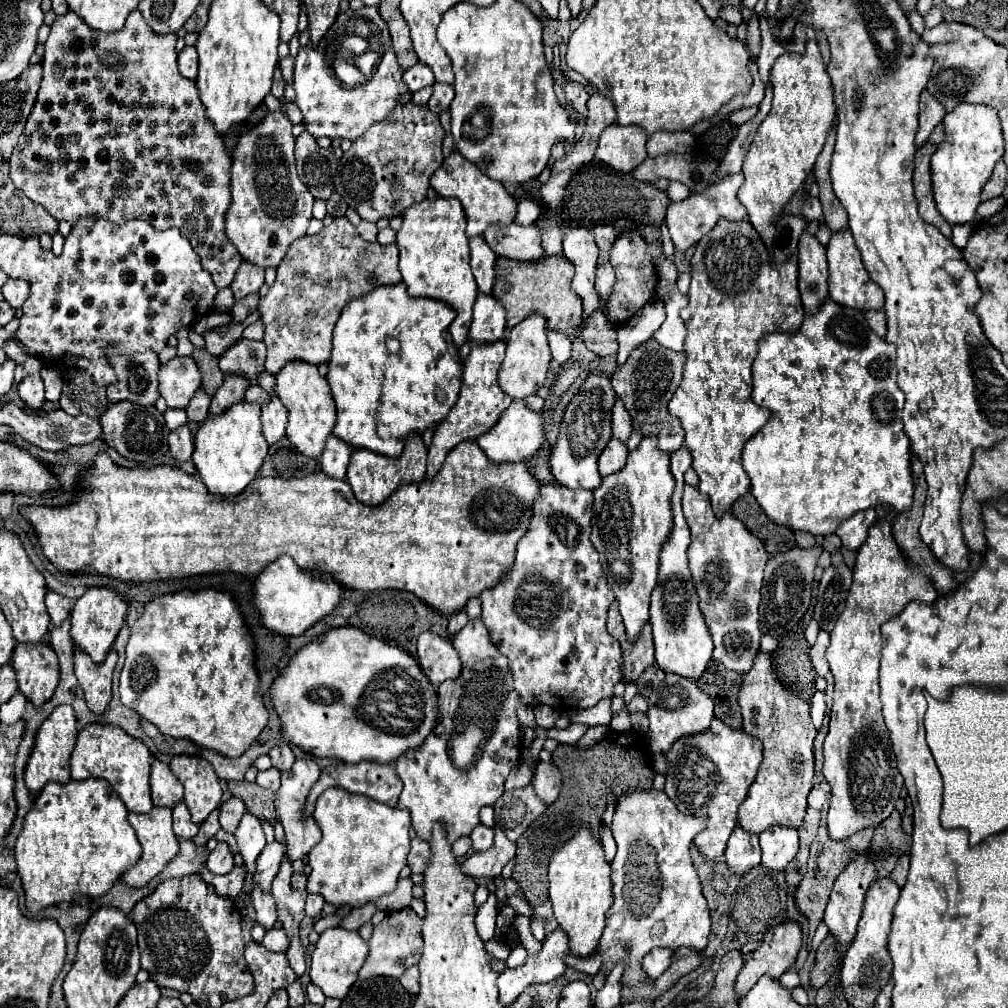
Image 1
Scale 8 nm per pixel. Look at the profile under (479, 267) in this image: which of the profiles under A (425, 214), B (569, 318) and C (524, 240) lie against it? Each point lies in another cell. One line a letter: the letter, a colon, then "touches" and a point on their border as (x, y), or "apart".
A: touches (471, 267)
B: touches (495, 275)
C: touches (490, 246)

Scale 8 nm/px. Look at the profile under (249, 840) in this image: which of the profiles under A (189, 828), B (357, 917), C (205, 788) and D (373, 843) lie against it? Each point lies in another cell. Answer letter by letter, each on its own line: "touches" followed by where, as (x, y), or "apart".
A: apart
B: apart
C: apart
D: apart

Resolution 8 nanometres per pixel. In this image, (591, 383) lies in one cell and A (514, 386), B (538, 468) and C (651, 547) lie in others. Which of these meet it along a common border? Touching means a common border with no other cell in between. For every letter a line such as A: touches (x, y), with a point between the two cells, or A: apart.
A: apart
B: touches (548, 466)
C: touches (599, 485)

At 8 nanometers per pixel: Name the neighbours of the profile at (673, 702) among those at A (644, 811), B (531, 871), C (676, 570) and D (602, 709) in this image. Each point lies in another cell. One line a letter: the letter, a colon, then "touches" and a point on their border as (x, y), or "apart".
A: apart
B: touches (647, 742)
C: touches (681, 676)
D: apart

